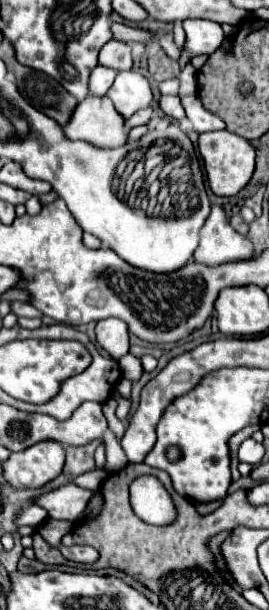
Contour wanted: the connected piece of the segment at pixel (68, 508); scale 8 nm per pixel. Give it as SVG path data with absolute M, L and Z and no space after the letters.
M70 482L61 488L35 496L33 504L47 510L49 518L53 518L53 520L75 522L79 518L79 514L85 510L92 495L93 491L82 489Z

